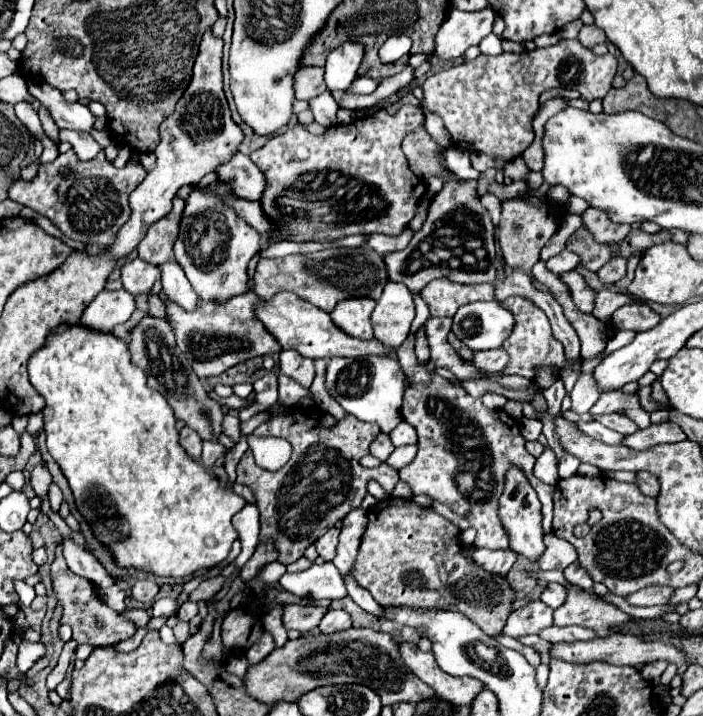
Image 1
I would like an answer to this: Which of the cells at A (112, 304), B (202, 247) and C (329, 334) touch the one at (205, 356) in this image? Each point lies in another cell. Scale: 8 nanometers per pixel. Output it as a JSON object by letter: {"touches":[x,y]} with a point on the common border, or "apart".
{"A":"apart","B":{"touches":[221,301]},"C":{"touches":[264,326]}}

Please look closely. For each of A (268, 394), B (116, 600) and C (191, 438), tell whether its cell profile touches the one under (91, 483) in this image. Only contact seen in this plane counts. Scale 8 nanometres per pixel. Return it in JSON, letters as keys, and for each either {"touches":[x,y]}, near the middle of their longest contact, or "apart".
{"A":"apart","B":"apart","C":{"touches":[184,449]}}

